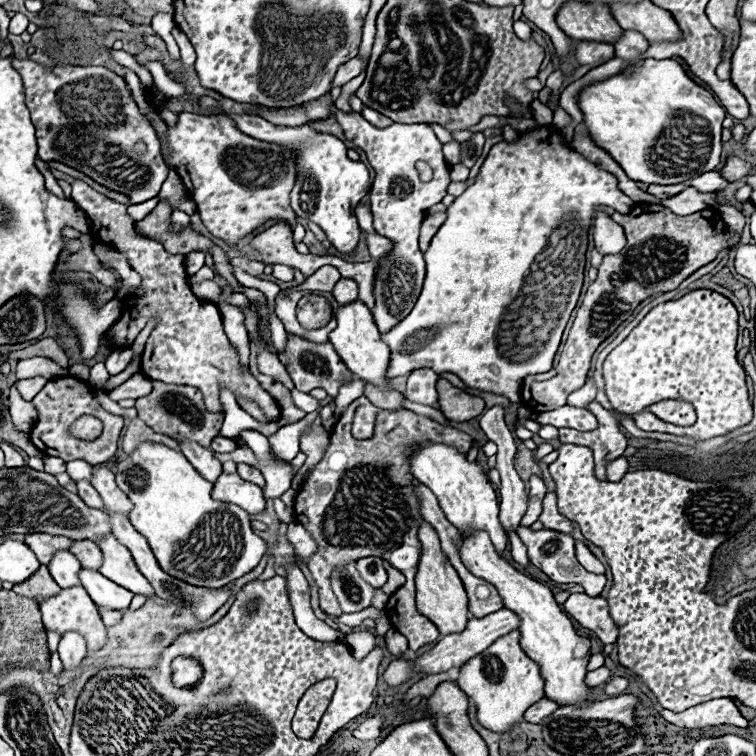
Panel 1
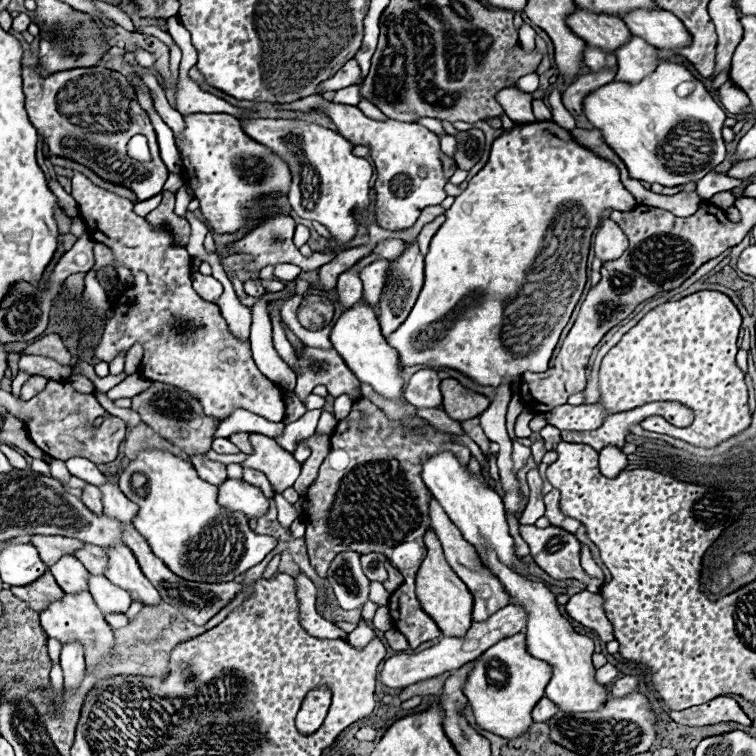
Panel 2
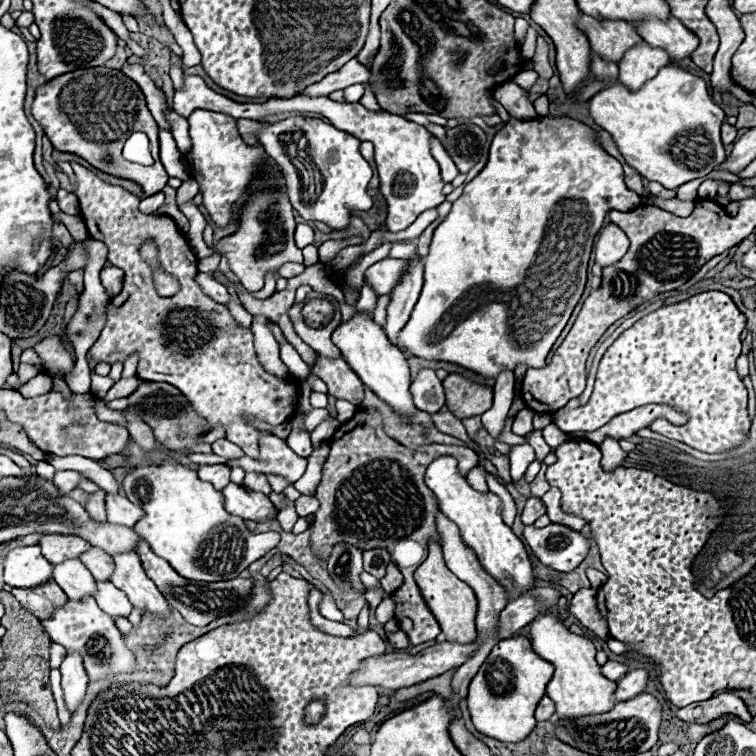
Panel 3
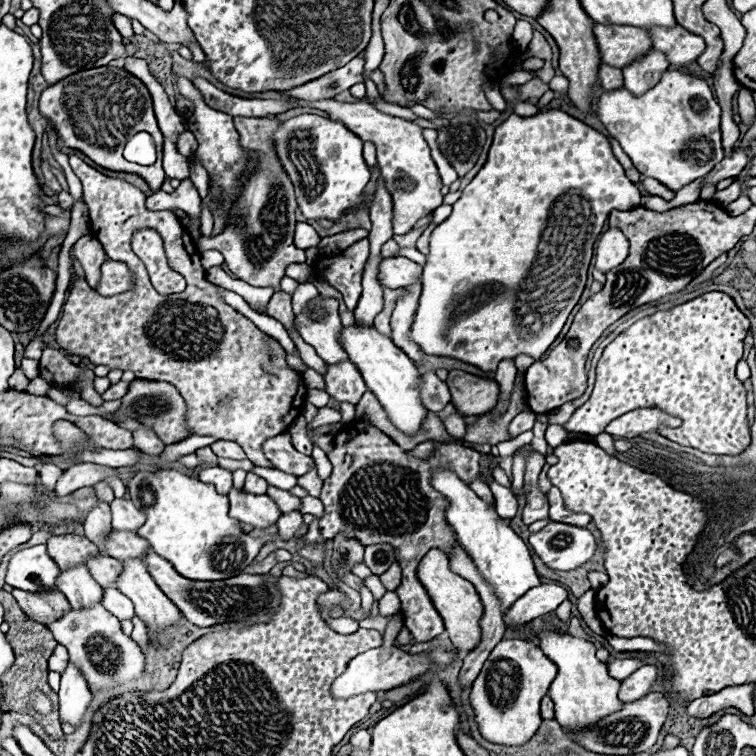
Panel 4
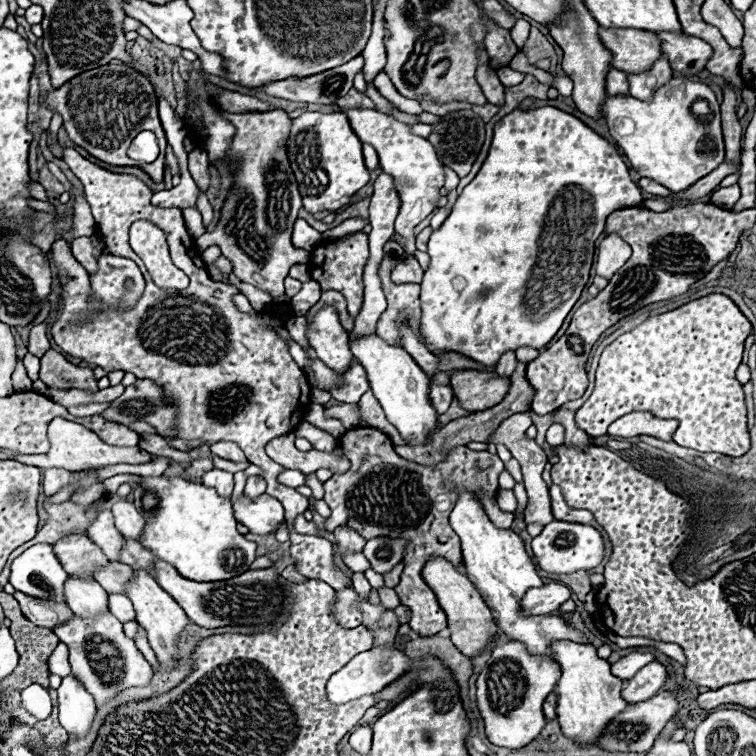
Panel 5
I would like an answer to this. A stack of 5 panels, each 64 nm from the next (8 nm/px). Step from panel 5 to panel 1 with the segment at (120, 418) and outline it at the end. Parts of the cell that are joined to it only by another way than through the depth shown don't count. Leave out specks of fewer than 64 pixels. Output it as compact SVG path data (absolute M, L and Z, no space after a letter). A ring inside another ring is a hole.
M152 380L150 396L138 398L134 406L138 410L138 418L144 420L154 432L166 434L174 440L184 438L190 442L198 442L204 448L208 448L210 442L220 434L222 420L224 420L224 414L206 412L202 394L198 394L196 388L182 388L178 384L162 384L156 380Z

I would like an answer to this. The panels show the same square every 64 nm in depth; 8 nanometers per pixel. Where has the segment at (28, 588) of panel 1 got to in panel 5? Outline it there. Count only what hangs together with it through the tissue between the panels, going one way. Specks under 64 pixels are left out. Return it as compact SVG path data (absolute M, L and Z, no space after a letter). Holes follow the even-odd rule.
M14 592L14 598L20 602L24 616L42 628L52 630L54 626L64 624L74 616L66 604L50 604L46 600L34 600L32 596L26 596L22 592Z

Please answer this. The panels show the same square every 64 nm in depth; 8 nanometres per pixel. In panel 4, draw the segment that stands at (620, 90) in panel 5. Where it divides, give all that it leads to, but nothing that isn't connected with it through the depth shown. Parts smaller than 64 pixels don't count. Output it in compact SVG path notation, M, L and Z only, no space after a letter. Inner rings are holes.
M602 64L602 66L600 66L600 72L598 72L598 78L600 78L600 86L602 86L602 90L606 90L606 92L624 88L622 70L618 70L618 68L612 68L612 66Z

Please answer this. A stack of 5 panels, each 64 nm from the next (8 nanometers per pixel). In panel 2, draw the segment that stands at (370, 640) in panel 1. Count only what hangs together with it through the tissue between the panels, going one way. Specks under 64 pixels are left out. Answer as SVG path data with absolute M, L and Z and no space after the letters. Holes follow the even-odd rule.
M360 618L360 622L358 622L356 630L354 630L354 632L350 632L346 640L350 640L350 644L354 644L356 648L362 648L362 644L368 644L372 636L376 636L376 634L374 634L374 630L368 626L368 622L366 622L364 618Z

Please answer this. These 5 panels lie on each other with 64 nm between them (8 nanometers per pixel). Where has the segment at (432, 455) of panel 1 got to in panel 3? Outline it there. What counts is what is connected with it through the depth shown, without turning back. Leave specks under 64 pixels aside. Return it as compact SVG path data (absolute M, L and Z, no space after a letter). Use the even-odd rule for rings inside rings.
M440 456L430 464L426 470L426 484L432 488L432 492L438 496L440 510L444 516L448 516L458 528L460 536L474 550L478 556L480 566L498 582L504 586L508 594L508 602L518 598L524 590L530 590L534 586L534 576L532 576L532 564L528 558L528 552L522 544L522 540L502 522L500 516L500 498L492 492L480 494L470 488L466 478L458 474L456 460L452 456Z

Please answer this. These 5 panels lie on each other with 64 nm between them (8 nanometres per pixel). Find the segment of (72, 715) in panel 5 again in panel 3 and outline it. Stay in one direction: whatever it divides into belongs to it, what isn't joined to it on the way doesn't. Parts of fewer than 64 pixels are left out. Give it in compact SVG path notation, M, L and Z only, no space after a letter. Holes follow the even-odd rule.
M68 652L60 666L60 672L62 672L62 690L64 690L66 710L74 714L82 704L86 696L86 686L88 686L88 676L82 668L82 658L74 656L74 652Z

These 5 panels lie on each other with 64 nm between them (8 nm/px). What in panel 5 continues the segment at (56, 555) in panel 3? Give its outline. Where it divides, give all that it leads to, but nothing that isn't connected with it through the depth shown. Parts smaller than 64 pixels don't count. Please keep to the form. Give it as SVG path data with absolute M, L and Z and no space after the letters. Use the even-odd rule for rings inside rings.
M82 534L66 536L64 540L58 540L54 544L58 560L62 560L62 566L66 572L78 578L94 578L94 572L110 564L106 554L88 538Z

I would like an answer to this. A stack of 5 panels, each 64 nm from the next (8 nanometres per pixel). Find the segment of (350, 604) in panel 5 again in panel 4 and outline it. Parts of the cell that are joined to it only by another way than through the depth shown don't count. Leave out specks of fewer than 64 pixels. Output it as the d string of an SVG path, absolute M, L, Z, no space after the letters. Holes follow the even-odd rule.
M330 590L328 594L322 594L318 602L320 602L320 608L322 608L322 606L334 608L334 606L338 606L344 598L346 598L346 594L342 594L342 592L338 592L338 590ZM344 614L340 618L330 618L328 616L328 624L336 630L336 632L356 632L358 630L358 620L354 620L352 616Z

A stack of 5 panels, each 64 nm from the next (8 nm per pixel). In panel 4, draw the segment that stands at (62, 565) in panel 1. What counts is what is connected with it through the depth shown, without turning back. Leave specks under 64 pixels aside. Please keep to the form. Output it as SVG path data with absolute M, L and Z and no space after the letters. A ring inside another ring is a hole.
M86 566L62 570L62 576L58 578L58 588L68 598L74 610L84 610L92 604L102 602L102 586L90 576Z

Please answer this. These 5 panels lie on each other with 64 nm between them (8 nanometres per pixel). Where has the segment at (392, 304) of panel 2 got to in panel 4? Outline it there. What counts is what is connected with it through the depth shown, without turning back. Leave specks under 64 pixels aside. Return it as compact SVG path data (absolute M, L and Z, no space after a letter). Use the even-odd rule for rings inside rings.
M420 282L408 286L406 294L400 298L400 302L396 304L394 312L392 312L392 340L398 348L402 348L414 362L422 362L424 360L424 352L414 352L414 344L410 340L410 328L412 328L412 320L416 314L416 306L418 306L418 298L420 298Z

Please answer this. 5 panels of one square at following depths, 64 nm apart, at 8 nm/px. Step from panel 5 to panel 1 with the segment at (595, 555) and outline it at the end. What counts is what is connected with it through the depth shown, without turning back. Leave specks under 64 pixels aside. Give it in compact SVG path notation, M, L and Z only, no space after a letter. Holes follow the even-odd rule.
M518 526L518 536L522 538L522 542L528 548L528 558L530 562L540 568L546 576L550 576L554 582L558 584L580 584L584 588L586 594L590 596L598 596L606 585L606 576L604 574L590 574L586 572L578 560L576 560L576 552L574 552L574 538L570 534L562 534L562 532L554 532L554 530L532 530L526 526Z

